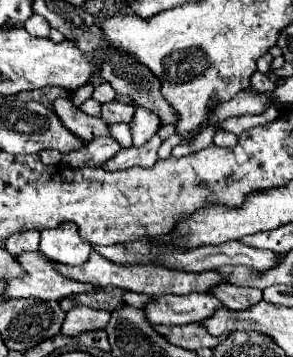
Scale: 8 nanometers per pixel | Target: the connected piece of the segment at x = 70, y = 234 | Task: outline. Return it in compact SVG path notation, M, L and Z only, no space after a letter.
M64 223L54 229L42 231L40 251L52 261L66 265L82 265L84 261L88 261L92 245L80 237L76 225Z

